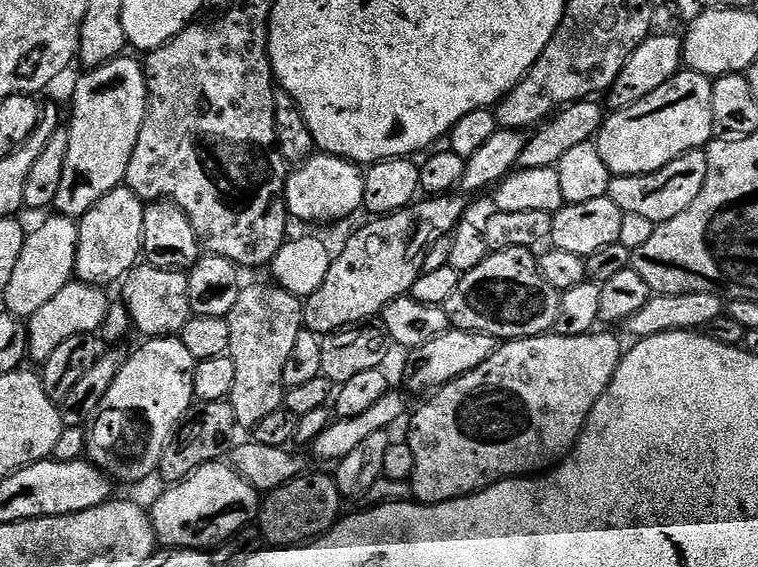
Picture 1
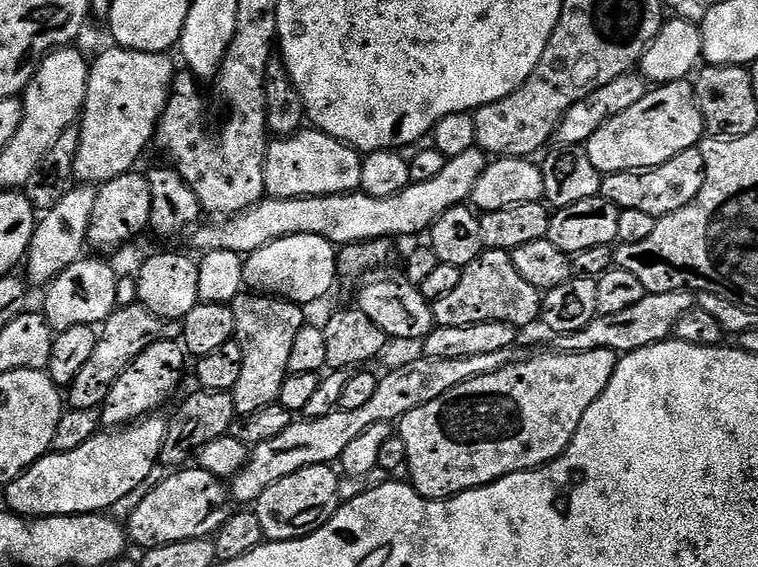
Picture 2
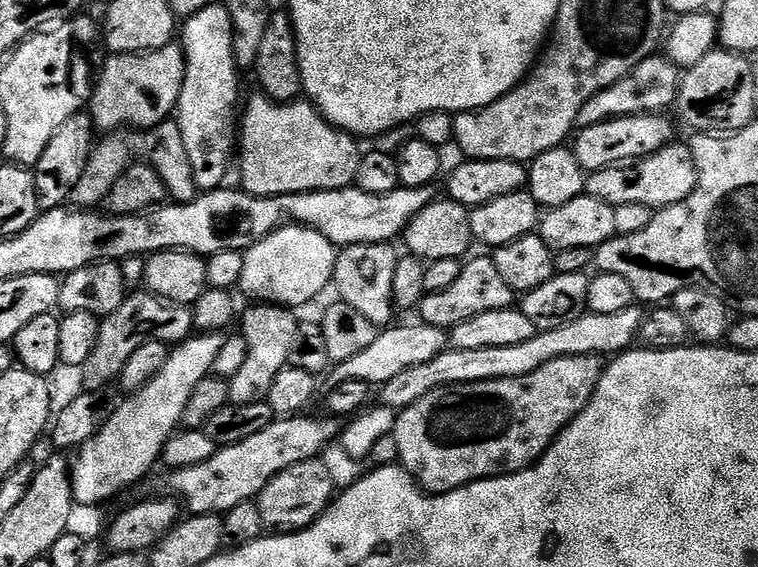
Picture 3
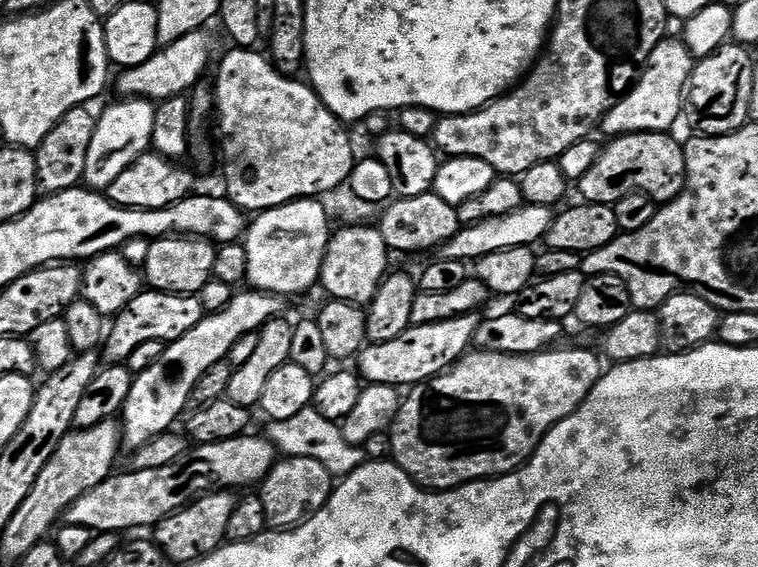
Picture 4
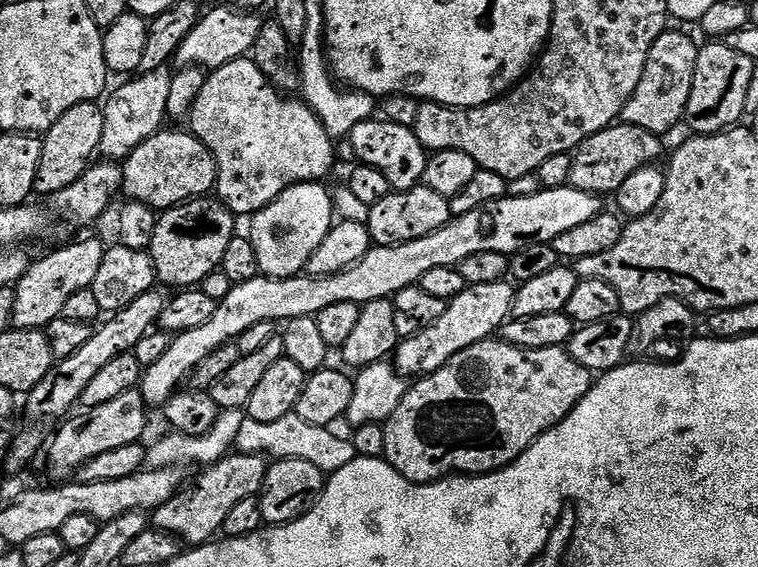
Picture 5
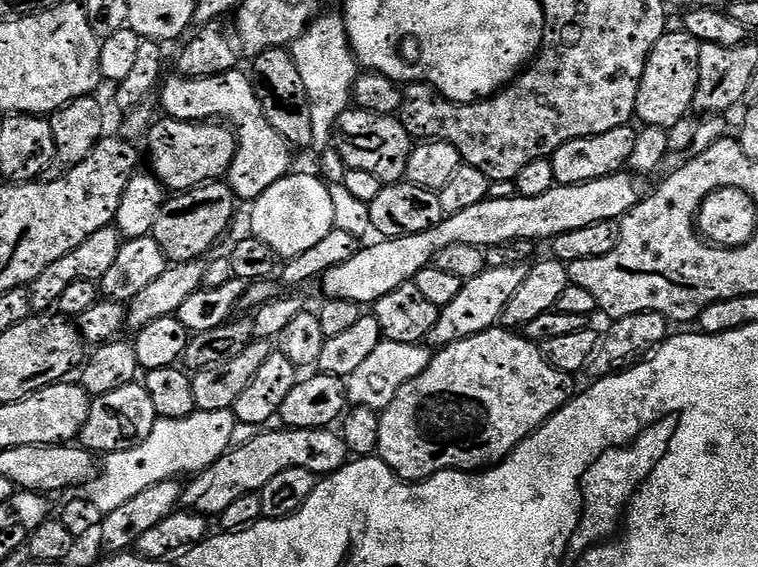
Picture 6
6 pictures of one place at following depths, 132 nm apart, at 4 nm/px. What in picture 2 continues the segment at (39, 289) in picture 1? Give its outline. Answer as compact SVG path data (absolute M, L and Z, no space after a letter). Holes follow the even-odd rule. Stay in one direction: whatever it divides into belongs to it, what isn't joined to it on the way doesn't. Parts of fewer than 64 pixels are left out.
M73 186L49 212L39 217L36 229L32 235L32 241L28 247L26 257L27 279L36 284L47 286L55 280L58 274L62 274L74 263L85 255L84 248L88 244L88 227L90 226L90 214L94 210L96 188L92 186Z

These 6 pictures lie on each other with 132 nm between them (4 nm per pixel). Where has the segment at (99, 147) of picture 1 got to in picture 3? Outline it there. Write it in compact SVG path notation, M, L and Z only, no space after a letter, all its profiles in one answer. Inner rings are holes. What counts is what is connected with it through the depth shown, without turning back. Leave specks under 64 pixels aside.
M173 42L162 46L156 52L145 52L143 54L112 54L105 59L102 67L98 72L98 79L95 81L92 98L90 101L90 115L93 125L97 129L100 128L104 131L104 134L116 134L119 128L141 128L141 130L147 130L158 126L162 121L169 119L175 113L176 103L180 101L180 91L182 90L182 82L184 81L184 50L179 43Z

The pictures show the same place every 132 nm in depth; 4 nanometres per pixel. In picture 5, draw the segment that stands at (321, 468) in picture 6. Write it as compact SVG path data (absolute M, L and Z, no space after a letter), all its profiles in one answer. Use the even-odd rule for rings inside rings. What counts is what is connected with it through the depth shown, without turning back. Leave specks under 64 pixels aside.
M260 453L229 454L217 464L209 464L196 481L185 483L180 491L175 492L162 506L151 513L151 527L160 532L169 532L177 540L188 546L199 546L212 541L224 531L226 517L230 510L242 498L260 495L260 487L268 473L269 461Z

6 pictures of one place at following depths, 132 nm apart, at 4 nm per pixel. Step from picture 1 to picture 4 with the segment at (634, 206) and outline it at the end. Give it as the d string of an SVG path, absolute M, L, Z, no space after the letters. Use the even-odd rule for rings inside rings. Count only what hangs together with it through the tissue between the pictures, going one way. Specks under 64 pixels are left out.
M635 132L618 136L607 141L605 148L601 147L596 154L596 161L582 174L578 181L578 188L585 201L590 204L616 203L631 192L642 192L657 205L663 206L676 198L676 195L684 189L684 183L688 179L686 174L686 158L684 157L684 144L675 140L675 135L667 132Z

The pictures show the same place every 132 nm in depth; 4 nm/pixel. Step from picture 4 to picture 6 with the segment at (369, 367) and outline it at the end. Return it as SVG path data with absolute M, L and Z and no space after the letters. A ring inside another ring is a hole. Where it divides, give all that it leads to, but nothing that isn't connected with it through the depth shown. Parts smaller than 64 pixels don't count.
M515 264L514 266L498 266L497 268L485 267L478 278L470 278L463 281L454 298L440 310L438 322L434 322L434 330L430 330L426 344L433 350L444 348L448 344L454 343L462 338L470 338L474 334L482 334L486 330L497 327L501 323L506 302L514 298L518 286L526 282L528 264Z

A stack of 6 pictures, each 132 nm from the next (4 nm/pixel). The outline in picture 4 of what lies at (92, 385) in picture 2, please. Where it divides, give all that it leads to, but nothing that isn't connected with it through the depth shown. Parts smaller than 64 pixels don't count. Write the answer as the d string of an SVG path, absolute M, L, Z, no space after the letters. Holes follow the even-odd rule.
M141 290L134 302L116 313L111 321L102 345L103 359L108 364L124 364L130 354L138 350L138 346L143 346L145 342L171 342L182 338L182 334L194 330L194 326L198 326L198 322L202 322L205 315L199 295L176 296L173 292Z

